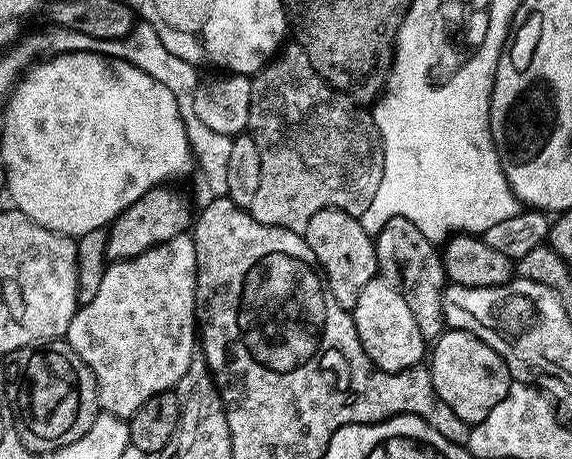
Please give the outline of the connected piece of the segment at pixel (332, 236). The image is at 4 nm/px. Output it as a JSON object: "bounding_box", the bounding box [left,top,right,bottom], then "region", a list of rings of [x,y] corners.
{"bounding_box":[302,207,378,309],"region":[[[326,207],[323,211],[314,213],[302,234],[308,242],[308,250],[315,266],[326,280],[331,298],[345,309],[355,307],[358,293],[362,293],[364,286],[378,275],[376,271],[378,247],[373,236],[363,229],[357,216],[348,215],[335,207]]]}

